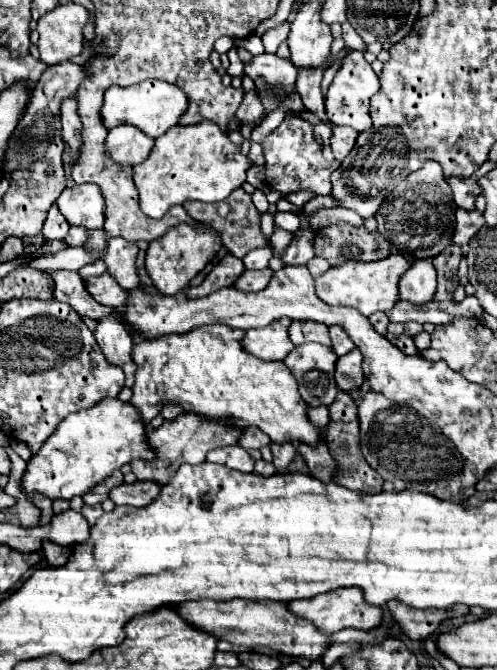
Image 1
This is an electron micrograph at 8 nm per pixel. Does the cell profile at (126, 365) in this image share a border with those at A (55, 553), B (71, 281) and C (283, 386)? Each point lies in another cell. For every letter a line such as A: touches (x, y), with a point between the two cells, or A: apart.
A: apart
B: touches (106, 315)
C: touches (134, 363)

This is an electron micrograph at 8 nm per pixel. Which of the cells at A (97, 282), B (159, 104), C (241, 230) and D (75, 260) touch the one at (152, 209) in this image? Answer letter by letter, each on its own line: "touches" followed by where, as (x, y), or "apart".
A: apart
B: touches (166, 131)
C: touches (212, 202)
D: apart

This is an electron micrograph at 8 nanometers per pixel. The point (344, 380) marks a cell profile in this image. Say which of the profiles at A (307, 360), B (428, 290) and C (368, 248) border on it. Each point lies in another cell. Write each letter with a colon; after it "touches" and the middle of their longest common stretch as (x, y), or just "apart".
A: touches (333, 375)
B: apart
C: apart

